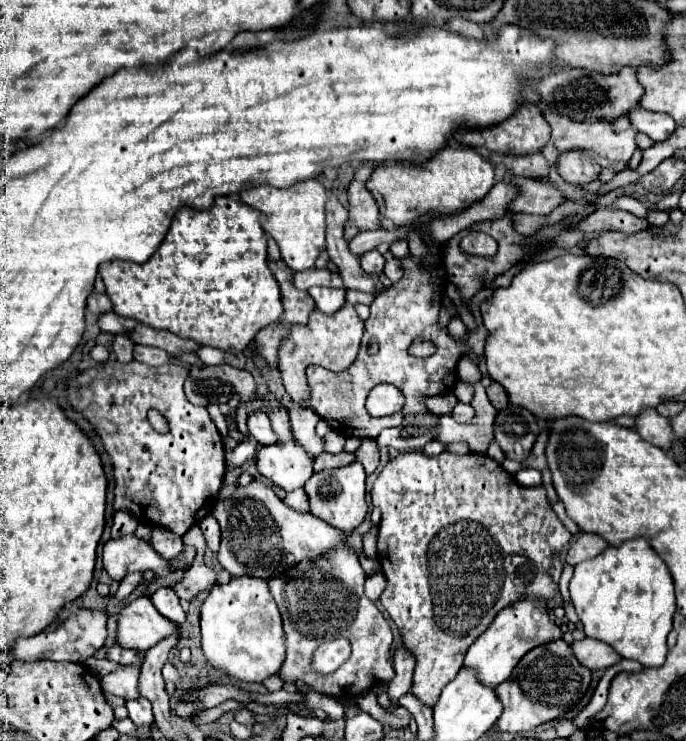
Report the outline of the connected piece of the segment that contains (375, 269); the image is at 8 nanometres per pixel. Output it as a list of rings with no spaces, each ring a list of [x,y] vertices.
[[[369,251],[369,253],[365,253],[365,255],[361,255],[359,257],[359,265],[361,265],[361,269],[365,271],[365,273],[383,273],[383,265],[385,265],[385,259],[383,259],[383,255],[379,253],[379,251]]]

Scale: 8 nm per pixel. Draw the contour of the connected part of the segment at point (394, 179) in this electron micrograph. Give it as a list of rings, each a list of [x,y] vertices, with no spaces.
[[[443,147],[439,153],[435,153],[425,165],[413,165],[413,163],[395,163],[395,165],[377,165],[369,177],[369,181],[365,183],[365,187],[371,191],[373,199],[377,201],[377,205],[381,207],[381,213],[393,221],[393,225],[397,227],[405,227],[415,223],[421,215],[435,211],[435,213],[455,213],[455,211],[463,211],[469,205],[473,205],[475,201],[481,201],[489,189],[493,187],[495,181],[495,173],[493,173],[493,165],[483,159],[477,151],[473,149],[453,149],[453,147]]]

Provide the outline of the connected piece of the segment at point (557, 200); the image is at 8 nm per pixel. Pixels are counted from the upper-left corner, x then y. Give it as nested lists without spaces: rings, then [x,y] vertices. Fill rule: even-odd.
[[[519,177],[517,181],[521,181],[521,193],[517,193],[517,201],[509,205],[509,211],[549,215],[565,201],[563,193],[553,183],[539,183],[531,177]]]

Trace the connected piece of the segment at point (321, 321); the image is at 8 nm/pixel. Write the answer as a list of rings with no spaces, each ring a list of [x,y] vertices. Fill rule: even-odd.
[[[345,303],[337,313],[325,315],[319,309],[313,309],[309,315],[309,321],[305,325],[291,325],[289,335],[281,341],[279,347],[279,371],[283,385],[291,399],[303,407],[303,403],[309,399],[307,389],[307,377],[305,369],[309,365],[321,365],[327,369],[347,369],[359,351],[359,343],[363,337],[363,321],[357,317],[355,307],[351,303]]]

